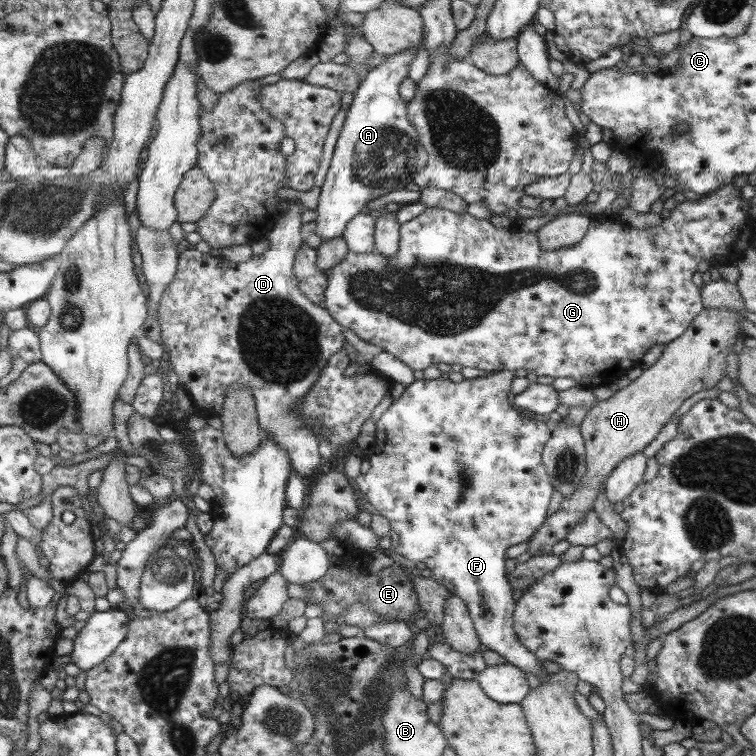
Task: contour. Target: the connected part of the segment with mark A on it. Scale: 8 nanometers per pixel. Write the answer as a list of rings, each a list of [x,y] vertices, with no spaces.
[[[410,48],[388,56],[379,66],[365,73],[353,93],[353,102],[347,108],[314,209],[316,225],[313,232],[321,242],[341,237],[348,222],[361,212],[367,202],[387,192],[405,189],[428,161],[417,140],[417,131],[413,130],[408,118],[406,103],[401,102],[399,93],[400,82],[408,76],[408,62],[415,53],[416,48]]]

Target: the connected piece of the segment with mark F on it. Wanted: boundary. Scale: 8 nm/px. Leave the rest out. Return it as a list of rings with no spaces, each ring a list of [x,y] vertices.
[[[496,371],[485,376],[464,379],[457,383],[441,377],[431,380],[415,380],[405,387],[403,394],[398,399],[392,400],[389,407],[374,422],[374,441],[368,449],[370,452],[368,456],[369,469],[365,474],[353,477],[353,482],[357,486],[357,490],[367,496],[369,504],[375,508],[377,514],[388,520],[390,549],[409,562],[423,562],[427,570],[432,572],[431,578],[445,587],[451,595],[459,597],[465,603],[468,614],[472,618],[472,626],[480,639],[480,644],[505,658],[506,663],[519,667],[524,672],[531,672],[541,682],[548,675],[542,669],[541,662],[525,647],[519,645],[514,637],[512,616],[516,604],[512,600],[513,591],[512,587],[509,587],[503,564],[505,564],[505,549],[513,544],[527,541],[529,536],[543,525],[543,520],[546,519],[545,510],[547,510],[547,504],[549,504],[549,498],[553,492],[551,492],[552,481],[543,465],[543,450],[544,445],[550,440],[549,434],[552,432],[549,432],[549,428],[543,424],[543,418],[537,418],[537,424],[535,424],[535,417],[529,415],[529,419],[525,420],[513,408],[509,408],[509,402],[507,402],[509,400],[509,384],[512,384],[514,377],[514,371]]]

